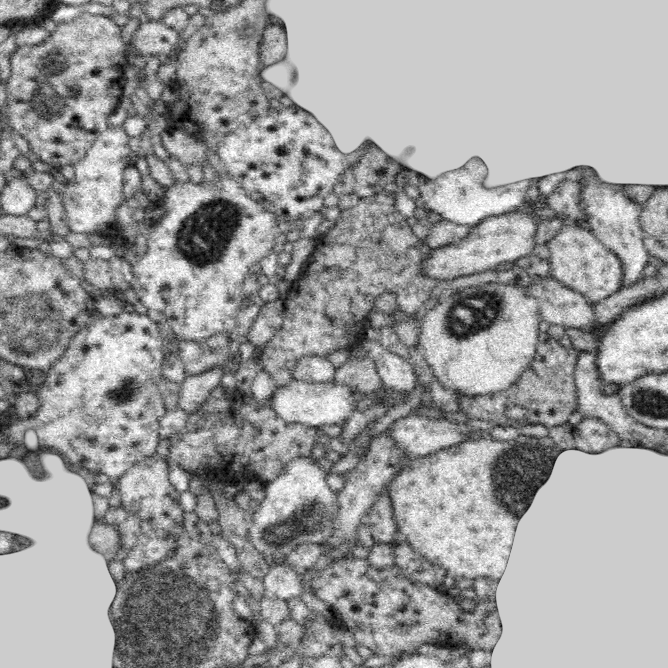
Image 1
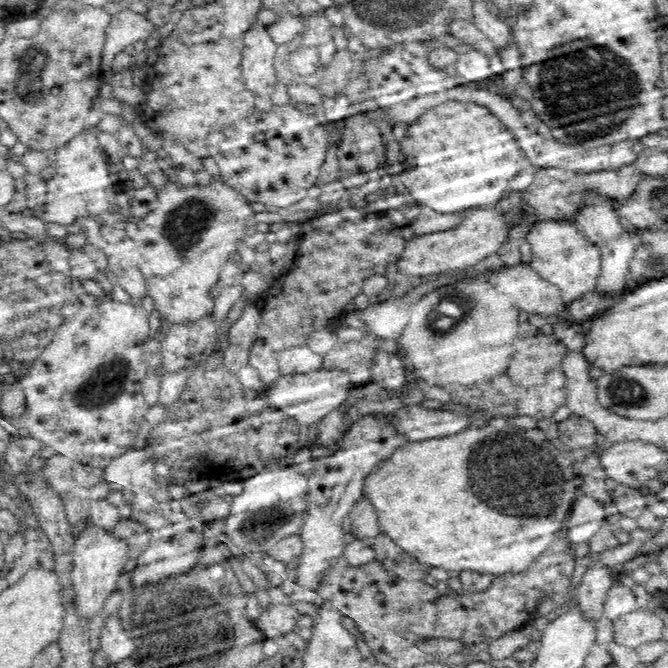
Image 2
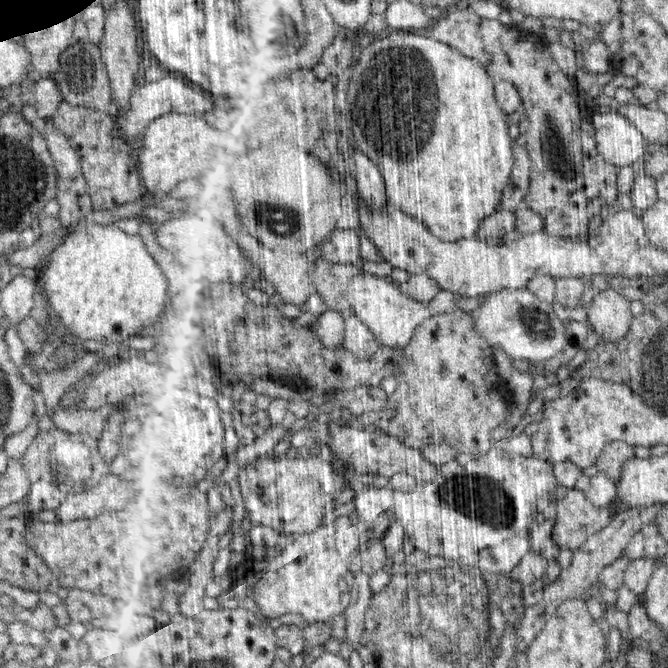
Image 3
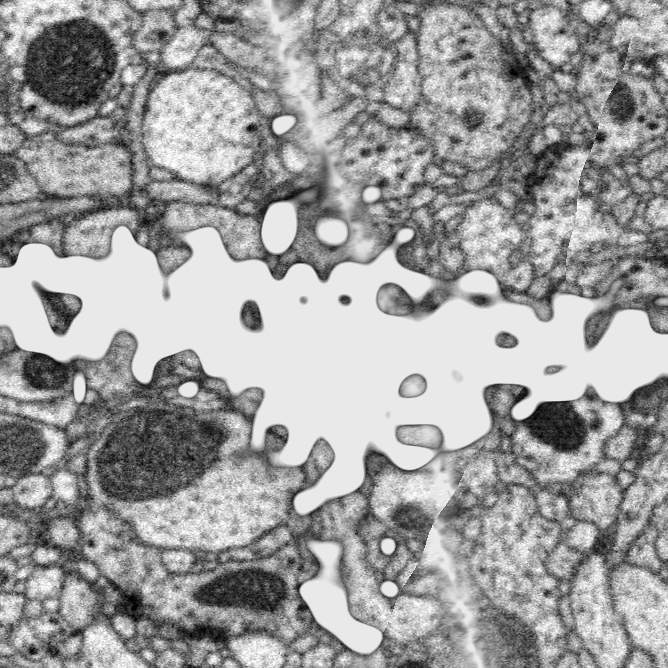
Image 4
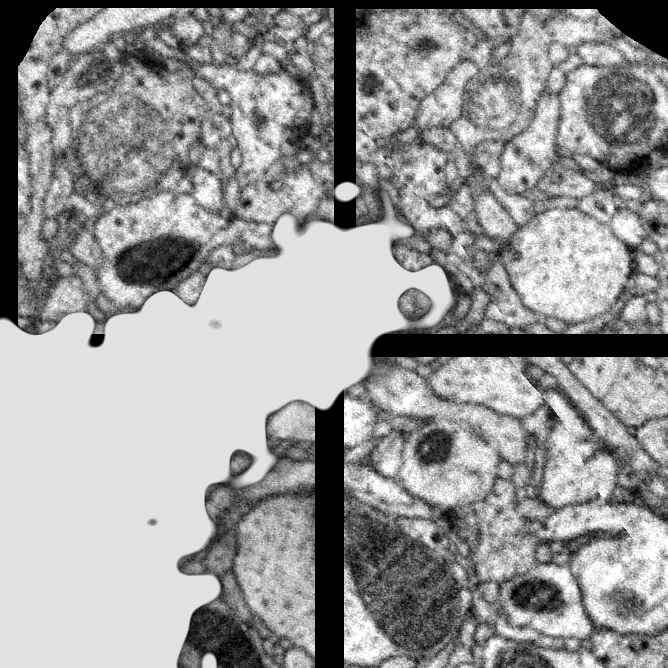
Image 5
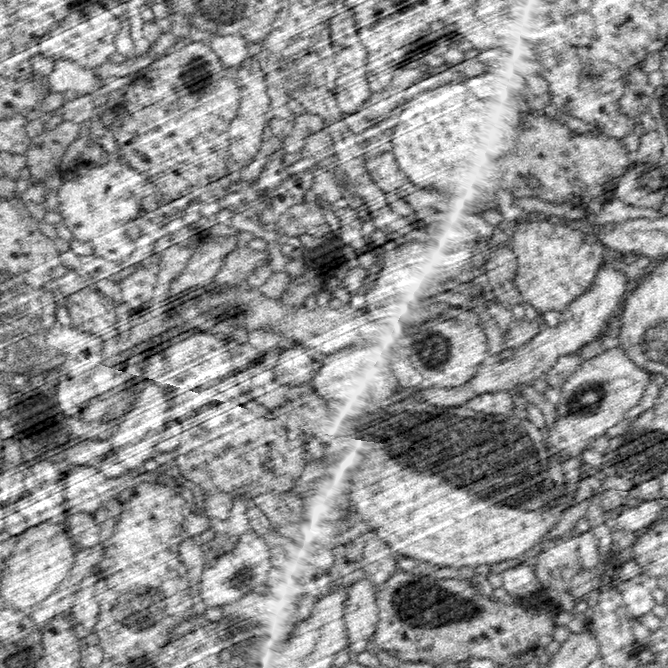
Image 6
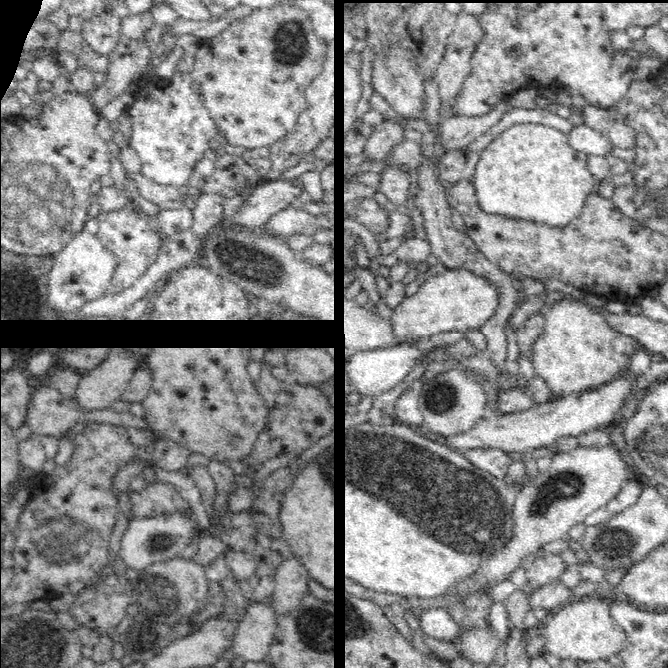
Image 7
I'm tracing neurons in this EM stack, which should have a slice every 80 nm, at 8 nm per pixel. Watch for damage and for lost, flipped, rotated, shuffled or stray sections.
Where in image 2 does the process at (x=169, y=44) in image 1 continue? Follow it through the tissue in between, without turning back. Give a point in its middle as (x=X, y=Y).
(x=125, y=27)

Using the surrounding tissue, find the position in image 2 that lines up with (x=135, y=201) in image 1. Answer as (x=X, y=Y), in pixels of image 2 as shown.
(x=119, y=193)

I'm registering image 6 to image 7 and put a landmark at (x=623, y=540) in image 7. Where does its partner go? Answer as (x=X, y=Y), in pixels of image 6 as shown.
(x=649, y=441)

